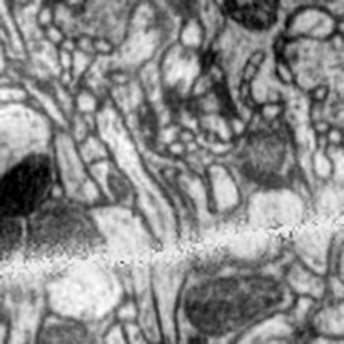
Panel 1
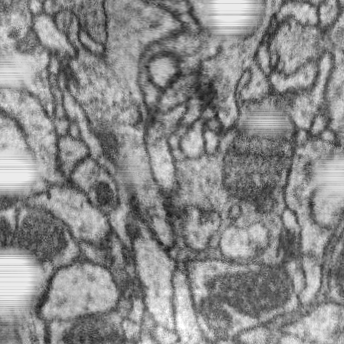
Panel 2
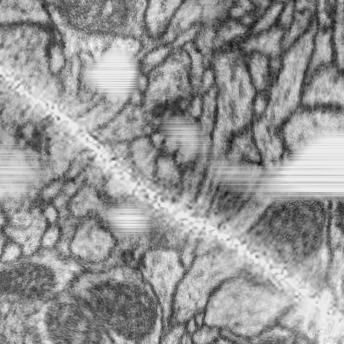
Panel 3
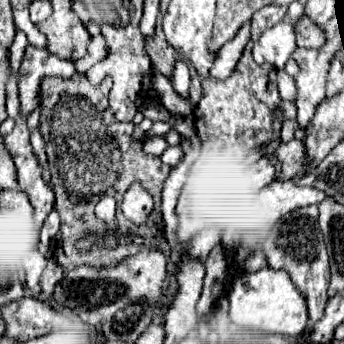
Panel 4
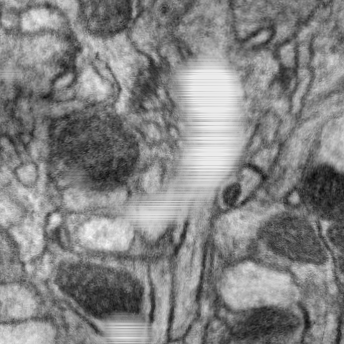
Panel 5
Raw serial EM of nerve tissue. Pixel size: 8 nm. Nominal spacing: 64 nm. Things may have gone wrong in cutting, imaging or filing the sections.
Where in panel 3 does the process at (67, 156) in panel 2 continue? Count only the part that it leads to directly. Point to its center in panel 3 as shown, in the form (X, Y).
(243, 148)

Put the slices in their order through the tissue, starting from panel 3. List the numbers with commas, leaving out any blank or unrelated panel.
3, 1, 5, 2, 4

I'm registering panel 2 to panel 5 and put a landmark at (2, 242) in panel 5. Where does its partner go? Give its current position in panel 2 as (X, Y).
(341, 246)

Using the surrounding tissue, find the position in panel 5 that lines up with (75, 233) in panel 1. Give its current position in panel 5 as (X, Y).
(275, 234)

